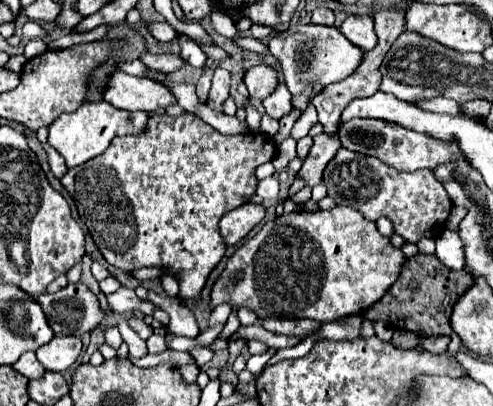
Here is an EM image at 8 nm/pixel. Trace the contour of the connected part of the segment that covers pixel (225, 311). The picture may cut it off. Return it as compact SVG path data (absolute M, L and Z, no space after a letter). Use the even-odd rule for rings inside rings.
M224 304L216 306L216 308L212 310L212 318L208 320L208 326L214 328L214 326L218 326L218 324L226 324L230 314L232 314L232 308L230 308L230 306L224 306Z

